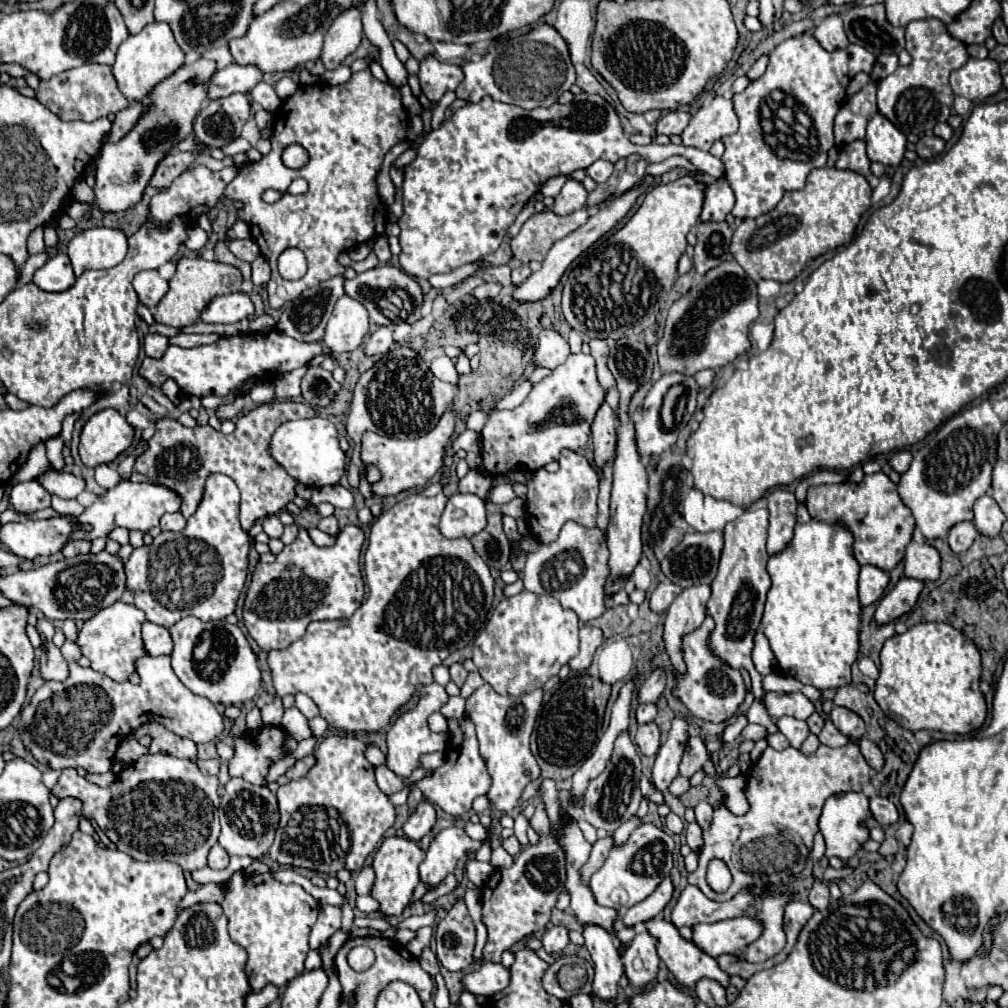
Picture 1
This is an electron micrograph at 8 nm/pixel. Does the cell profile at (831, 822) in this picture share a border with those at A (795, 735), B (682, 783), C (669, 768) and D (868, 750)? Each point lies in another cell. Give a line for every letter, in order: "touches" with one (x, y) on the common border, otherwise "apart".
A: apart
B: apart
C: apart
D: apart

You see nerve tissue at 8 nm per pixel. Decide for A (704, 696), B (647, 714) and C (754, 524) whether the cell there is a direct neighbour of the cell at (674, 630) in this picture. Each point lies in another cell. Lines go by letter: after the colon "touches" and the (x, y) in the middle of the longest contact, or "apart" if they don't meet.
A: touches (681, 649)
B: apart
C: touches (709, 599)

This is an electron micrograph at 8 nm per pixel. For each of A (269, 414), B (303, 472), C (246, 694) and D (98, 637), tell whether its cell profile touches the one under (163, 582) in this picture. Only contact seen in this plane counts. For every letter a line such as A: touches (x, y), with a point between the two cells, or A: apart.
A: touches (237, 488)
B: apart
C: touches (197, 618)
D: touches (141, 610)

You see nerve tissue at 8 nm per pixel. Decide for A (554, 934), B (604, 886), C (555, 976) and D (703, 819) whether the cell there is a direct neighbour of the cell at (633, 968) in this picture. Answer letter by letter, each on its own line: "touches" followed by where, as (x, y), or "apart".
A: apart
B: apart
C: apart
D: apart

